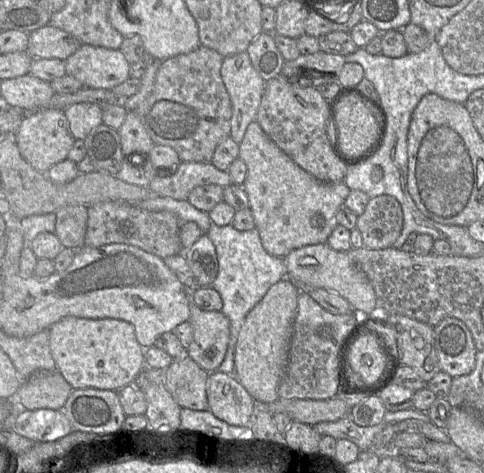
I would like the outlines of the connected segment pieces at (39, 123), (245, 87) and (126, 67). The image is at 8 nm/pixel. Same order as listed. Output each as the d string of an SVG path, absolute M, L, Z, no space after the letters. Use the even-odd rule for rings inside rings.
M42 108L26 113L12 138L21 156L42 173L46 173L51 166L65 160L75 142L64 110L58 108Z
M246 51L223 58L221 77L229 94L232 105L229 136L237 144L240 144L247 126L256 119L266 81L254 69L250 57Z
M81 44L81 46L65 60L66 75L80 81L85 88L112 89L130 78L130 63L120 49Z

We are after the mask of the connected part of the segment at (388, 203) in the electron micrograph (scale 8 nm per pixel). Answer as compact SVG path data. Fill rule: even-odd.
M390 195L369 198L364 212L357 216L356 228L368 249L392 247L403 226L400 203Z

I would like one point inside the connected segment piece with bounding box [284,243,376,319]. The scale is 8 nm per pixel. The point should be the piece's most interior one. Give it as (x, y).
(319, 266)

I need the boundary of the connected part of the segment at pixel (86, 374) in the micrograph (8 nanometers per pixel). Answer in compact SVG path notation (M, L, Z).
M66 316L49 328L49 345L57 371L73 390L119 391L134 383L145 368L145 349L136 339L134 327L120 319Z

